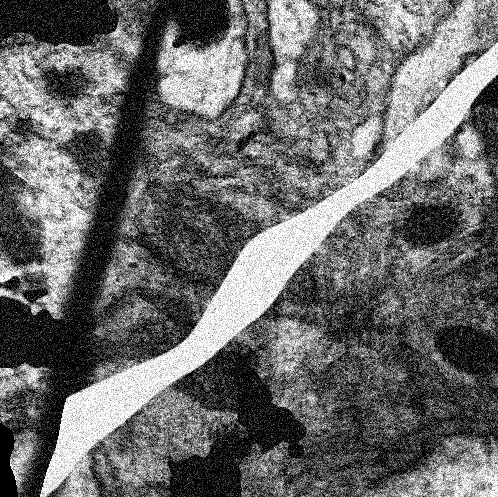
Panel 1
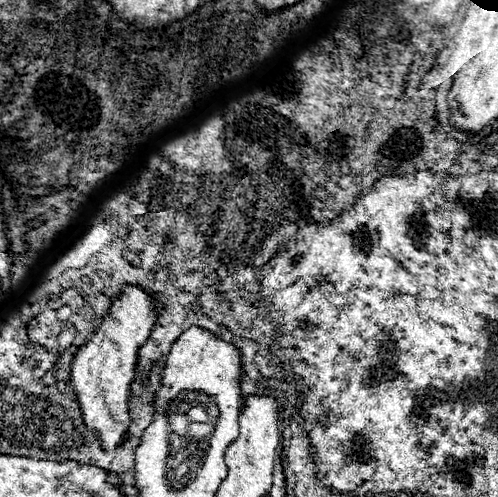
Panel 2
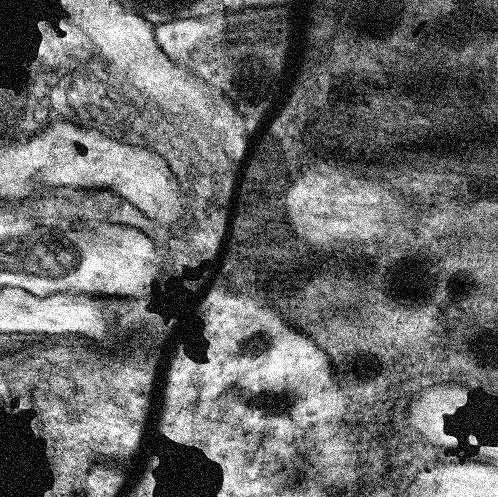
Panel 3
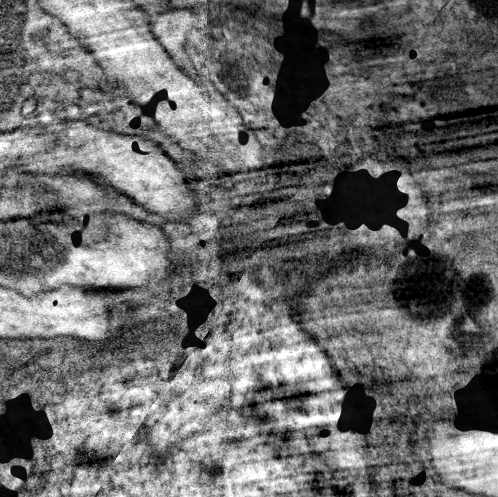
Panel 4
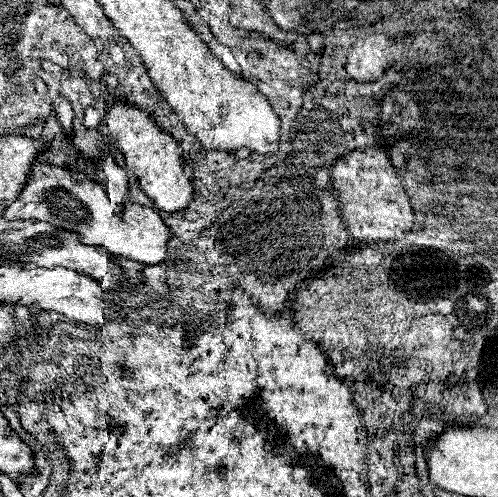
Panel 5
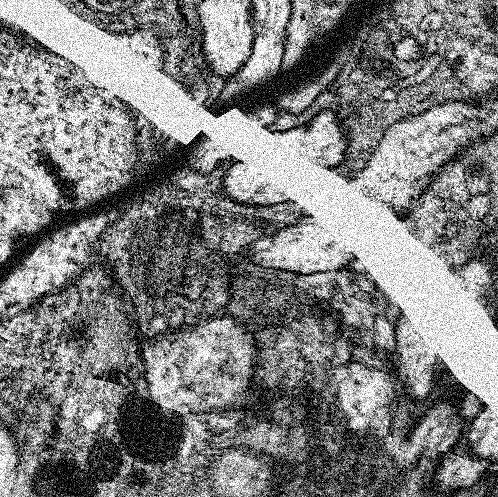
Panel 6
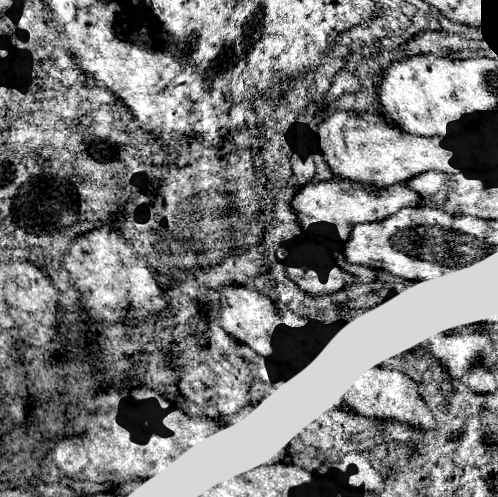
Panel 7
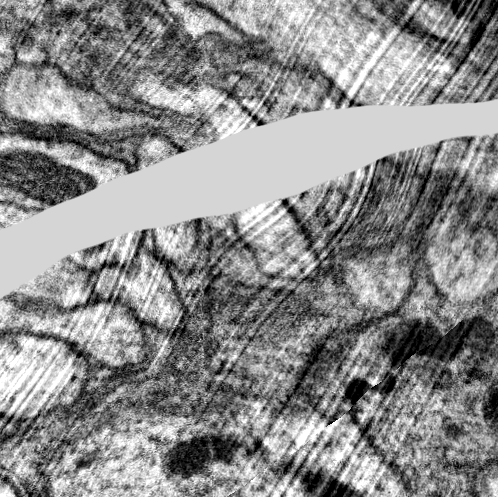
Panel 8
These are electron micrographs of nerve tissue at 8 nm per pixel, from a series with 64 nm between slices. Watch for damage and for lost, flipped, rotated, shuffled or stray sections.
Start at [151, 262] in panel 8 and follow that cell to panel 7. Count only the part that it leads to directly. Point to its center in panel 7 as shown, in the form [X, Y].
[330, 209]

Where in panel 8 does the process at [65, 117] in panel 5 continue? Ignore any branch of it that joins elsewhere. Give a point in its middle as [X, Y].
[30, 55]

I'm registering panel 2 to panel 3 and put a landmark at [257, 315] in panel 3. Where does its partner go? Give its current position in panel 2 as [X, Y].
[332, 234]

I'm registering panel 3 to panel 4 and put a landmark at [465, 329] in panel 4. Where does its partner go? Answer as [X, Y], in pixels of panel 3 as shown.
[449, 315]

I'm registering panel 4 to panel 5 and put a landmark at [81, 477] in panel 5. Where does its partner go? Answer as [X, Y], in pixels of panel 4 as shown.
[62, 469]

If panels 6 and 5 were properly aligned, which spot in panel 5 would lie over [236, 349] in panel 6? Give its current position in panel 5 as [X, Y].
[360, 165]

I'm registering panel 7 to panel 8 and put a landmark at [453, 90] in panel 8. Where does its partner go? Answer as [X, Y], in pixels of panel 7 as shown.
[58, 443]

